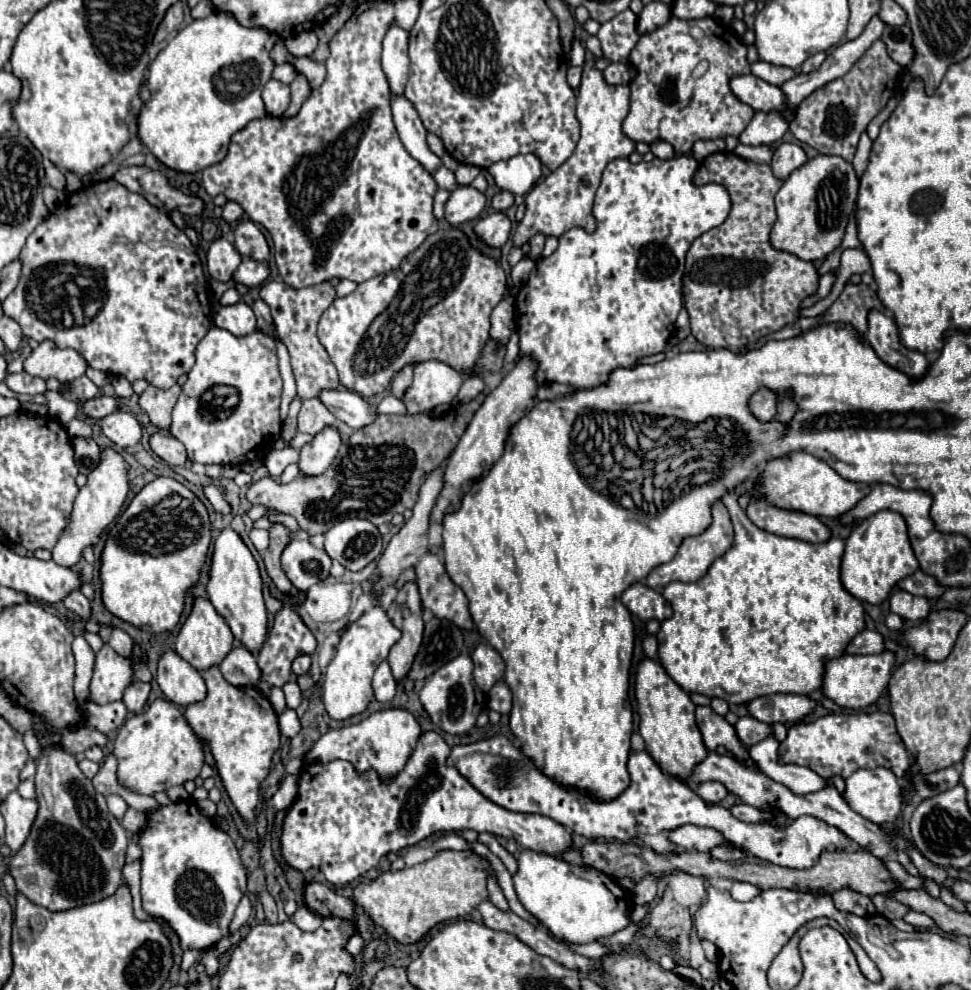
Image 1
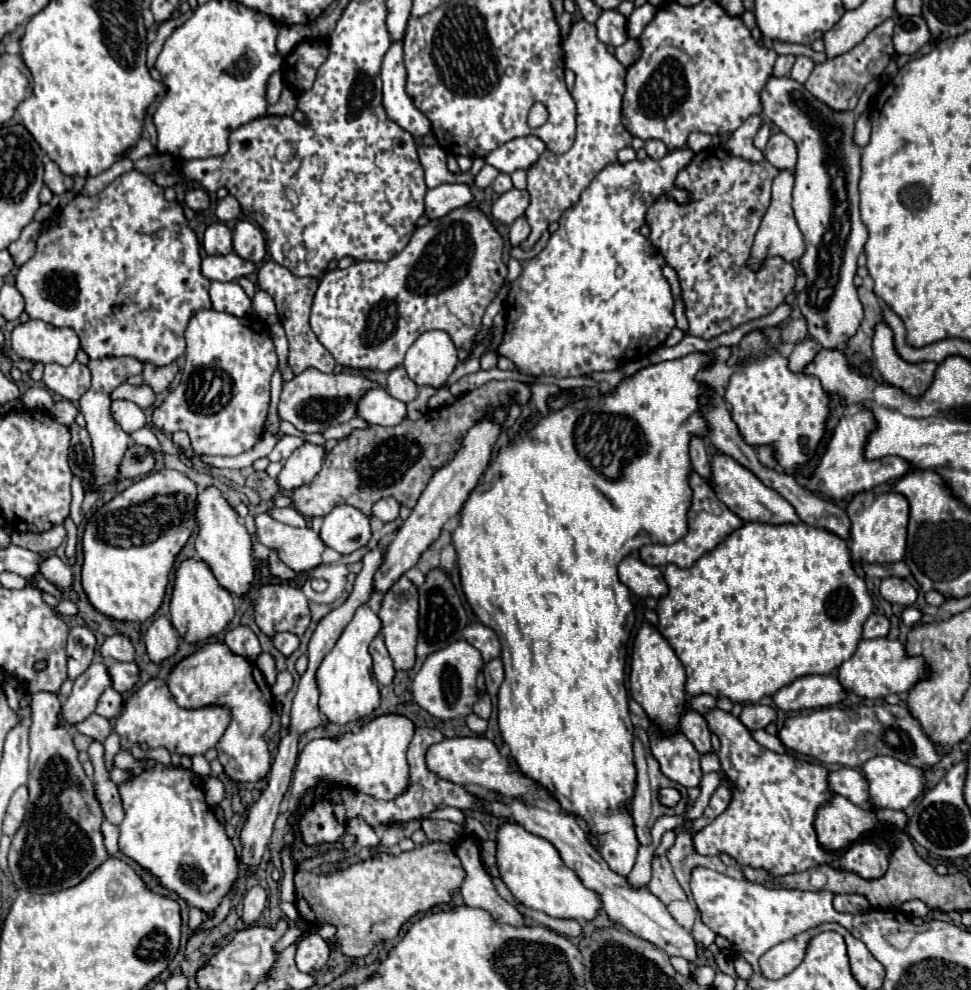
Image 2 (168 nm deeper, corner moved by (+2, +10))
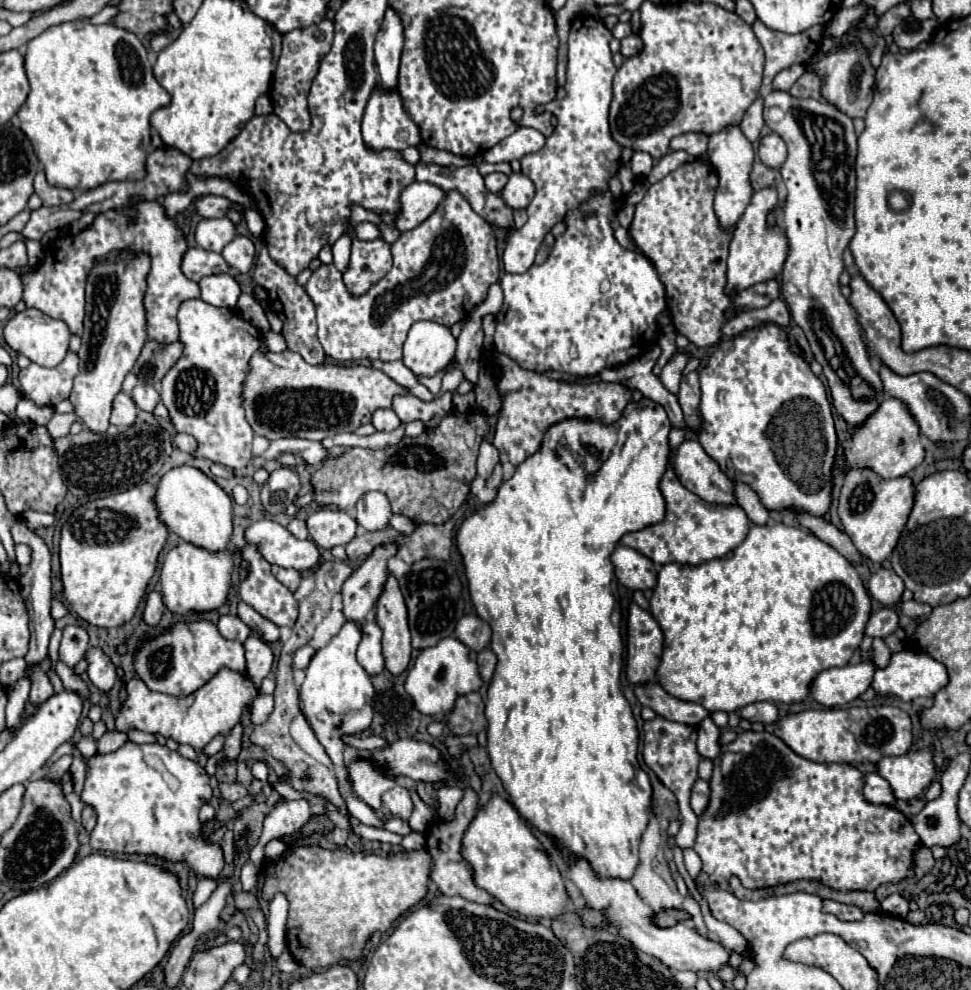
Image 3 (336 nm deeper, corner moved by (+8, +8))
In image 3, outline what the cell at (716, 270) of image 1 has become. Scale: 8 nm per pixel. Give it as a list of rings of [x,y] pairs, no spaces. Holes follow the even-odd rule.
[[[707,159],[683,163],[647,189],[629,227],[635,245],[655,265],[667,289],[667,309],[673,327],[697,347],[709,347],[721,341],[721,327],[727,321],[727,311],[741,313],[761,309],[781,293],[775,279],[733,295],[725,293],[725,259],[729,257],[729,239],[733,239],[735,225],[721,227],[713,211],[717,183],[717,171]]]

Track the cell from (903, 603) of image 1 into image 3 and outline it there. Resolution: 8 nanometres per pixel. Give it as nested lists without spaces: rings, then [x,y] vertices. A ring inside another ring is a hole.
[[[879,569],[869,579],[867,589],[873,595],[873,599],[877,599],[879,603],[891,607],[891,605],[895,605],[901,599],[905,587],[903,587],[901,577],[897,577],[893,569]]]

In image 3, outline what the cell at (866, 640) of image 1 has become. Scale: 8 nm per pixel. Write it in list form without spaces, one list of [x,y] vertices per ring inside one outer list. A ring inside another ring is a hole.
[[[883,607],[879,609],[875,615],[869,617],[867,627],[865,627],[865,635],[869,637],[881,637],[885,639],[889,633],[893,633],[899,627],[899,617],[893,609]]]

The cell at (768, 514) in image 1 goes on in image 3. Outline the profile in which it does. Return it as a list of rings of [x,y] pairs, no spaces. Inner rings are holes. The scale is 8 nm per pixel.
[[[685,439],[677,449],[677,455],[669,461],[675,467],[679,481],[707,503],[737,505],[735,481],[717,467],[715,459],[709,459],[699,441]]]

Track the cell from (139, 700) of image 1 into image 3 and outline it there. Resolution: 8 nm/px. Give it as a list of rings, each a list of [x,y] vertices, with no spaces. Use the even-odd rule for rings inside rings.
[[[89,649],[85,657],[89,661],[87,673],[89,673],[91,683],[99,687],[101,691],[109,691],[117,681],[117,669],[111,663],[111,659],[101,649]]]

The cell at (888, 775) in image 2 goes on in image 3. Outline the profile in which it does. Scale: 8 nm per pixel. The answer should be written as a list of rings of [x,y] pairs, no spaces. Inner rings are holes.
[[[929,749],[909,751],[901,757],[885,757],[877,763],[877,773],[887,779],[895,799],[919,797],[937,775]]]

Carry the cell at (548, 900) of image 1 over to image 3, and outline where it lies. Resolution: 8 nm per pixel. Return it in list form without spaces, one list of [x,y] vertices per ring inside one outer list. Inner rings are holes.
[[[493,795],[489,799],[489,803],[475,813],[475,817],[463,837],[463,857],[473,867],[475,883],[481,889],[485,889],[489,895],[499,899],[505,907],[517,911],[519,915],[535,917],[535,919],[541,919],[541,917],[557,919],[559,915],[567,913],[569,893],[565,889],[565,881],[563,881],[559,869],[555,865],[551,867],[551,861],[549,861],[549,855],[547,855],[543,843],[529,831],[527,823],[521,819],[521,815],[517,815],[517,809],[511,803],[507,803],[505,799]]]

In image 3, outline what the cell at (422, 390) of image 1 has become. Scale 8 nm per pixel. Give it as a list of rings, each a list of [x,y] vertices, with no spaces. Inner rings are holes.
[[[417,321],[409,329],[403,347],[403,365],[419,377],[433,377],[443,371],[455,355],[455,337],[445,325]]]

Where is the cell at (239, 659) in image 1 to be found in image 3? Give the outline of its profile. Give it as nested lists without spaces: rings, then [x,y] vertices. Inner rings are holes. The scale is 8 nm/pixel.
[[[233,615],[219,617],[217,629],[225,639],[233,639],[233,641],[239,641],[239,643],[245,643],[249,633],[251,633],[251,629],[239,617],[233,617]]]

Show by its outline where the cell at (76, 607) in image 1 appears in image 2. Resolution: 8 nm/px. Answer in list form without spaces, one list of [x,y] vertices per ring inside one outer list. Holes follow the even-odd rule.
[[[57,555],[51,557],[43,557],[39,563],[39,571],[43,573],[45,579],[49,579],[51,583],[55,583],[57,587],[69,587],[73,577],[71,577],[71,567],[65,565]]]

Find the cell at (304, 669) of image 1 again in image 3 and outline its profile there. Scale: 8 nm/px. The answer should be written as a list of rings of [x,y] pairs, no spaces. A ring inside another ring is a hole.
[[[243,601],[239,603],[239,617],[245,625],[249,625],[255,633],[261,635],[263,641],[267,643],[277,643],[279,641],[279,627],[275,623],[271,623],[269,619],[261,617],[257,611],[253,611],[249,605],[245,605]]]

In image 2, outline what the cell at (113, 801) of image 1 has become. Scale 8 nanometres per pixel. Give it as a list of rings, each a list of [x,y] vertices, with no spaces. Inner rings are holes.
[[[115,731],[109,733],[109,737],[105,739],[105,765],[113,767],[113,757],[119,751],[119,735]]]

